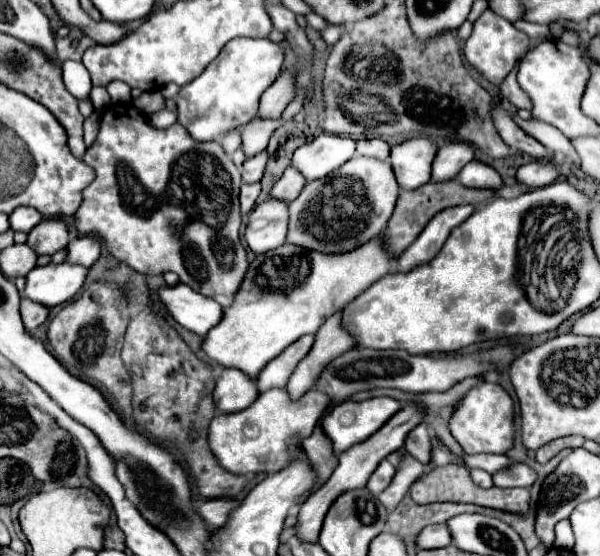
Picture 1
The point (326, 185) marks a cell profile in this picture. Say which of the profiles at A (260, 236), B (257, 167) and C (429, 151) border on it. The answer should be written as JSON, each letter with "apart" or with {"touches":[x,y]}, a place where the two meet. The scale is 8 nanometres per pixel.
{"A":{"touches":[287,223]},"B":"apart","C":{"touches":[394,174]}}

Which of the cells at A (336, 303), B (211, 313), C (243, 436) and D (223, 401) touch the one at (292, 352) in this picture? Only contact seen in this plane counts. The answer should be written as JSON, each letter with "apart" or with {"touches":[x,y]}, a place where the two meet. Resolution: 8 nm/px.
{"A":{"touches":[284,349]},"B":"apart","C":{"touches":[272,387]},"D":{"touches":[257,385]}}

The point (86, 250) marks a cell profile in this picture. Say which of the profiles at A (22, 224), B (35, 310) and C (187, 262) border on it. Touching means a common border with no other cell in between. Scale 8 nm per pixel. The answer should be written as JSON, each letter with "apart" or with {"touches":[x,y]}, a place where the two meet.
{"A":"apart","B":"apart","C":{"touches":[95,236]}}

